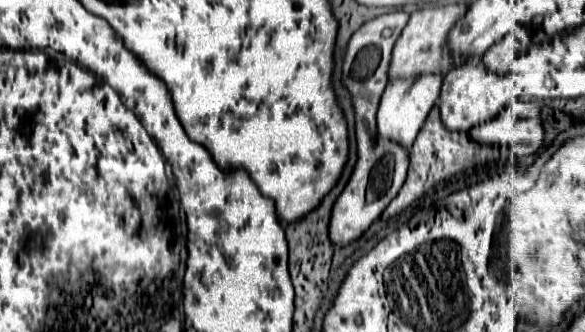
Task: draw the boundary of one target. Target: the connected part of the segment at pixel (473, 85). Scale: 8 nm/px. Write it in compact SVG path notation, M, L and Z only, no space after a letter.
M481 61L467 63L463 67L457 67L449 71L443 79L441 87L441 119L447 129L453 131L469 131L471 127L485 123L493 119L511 99L521 97L521 87L519 87L519 75L517 73L485 73L481 69Z

